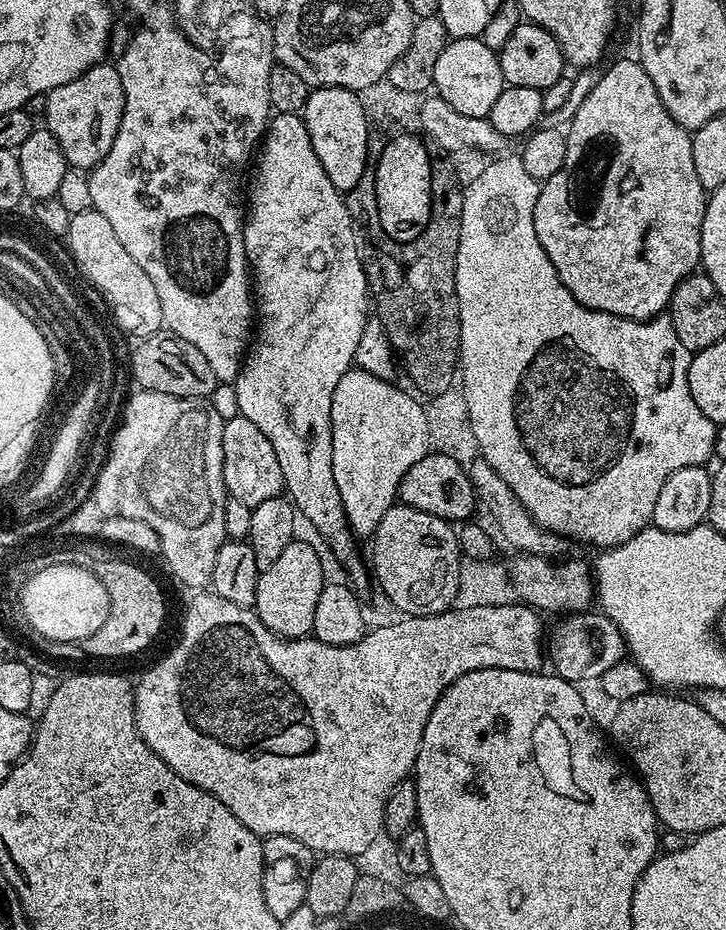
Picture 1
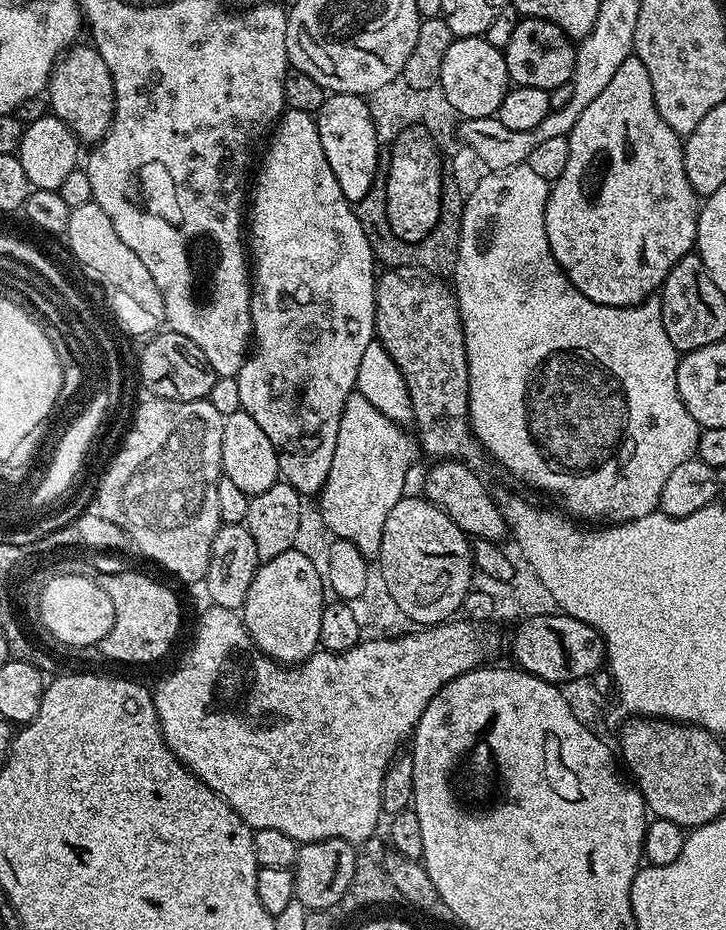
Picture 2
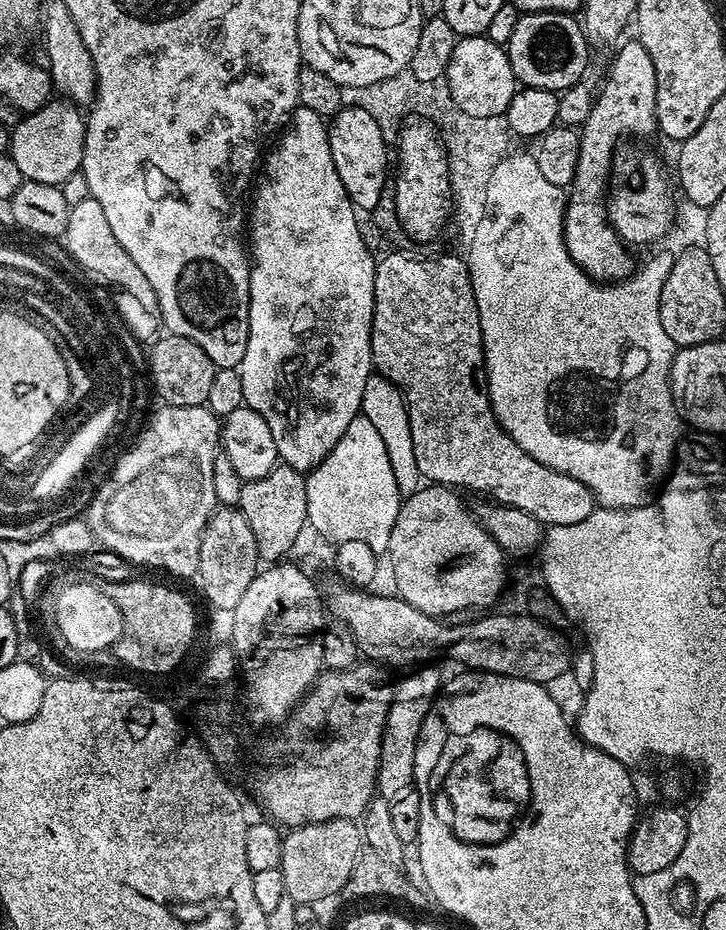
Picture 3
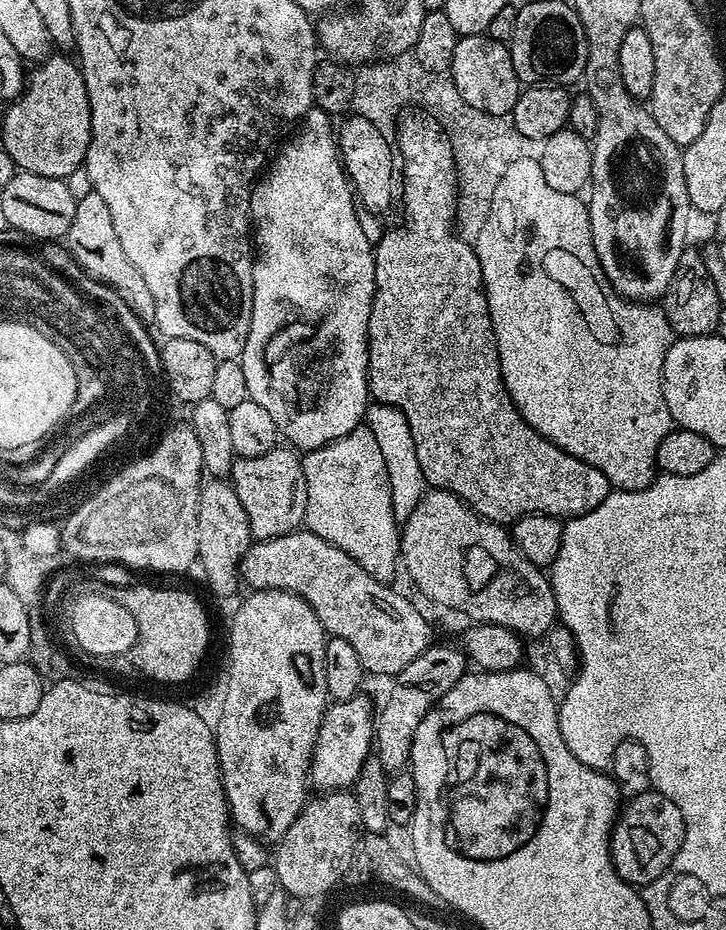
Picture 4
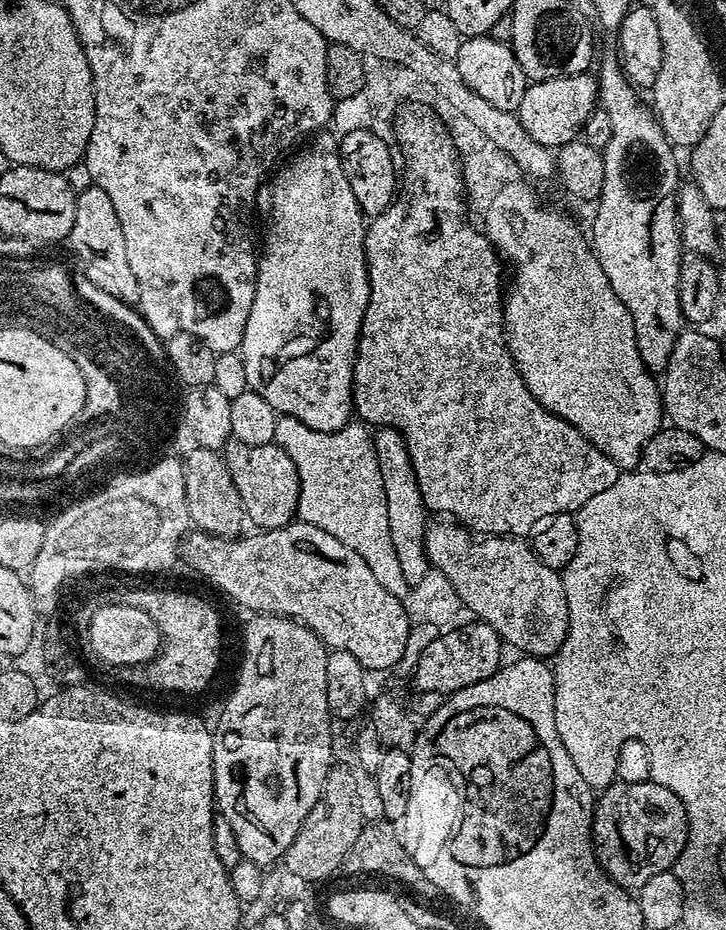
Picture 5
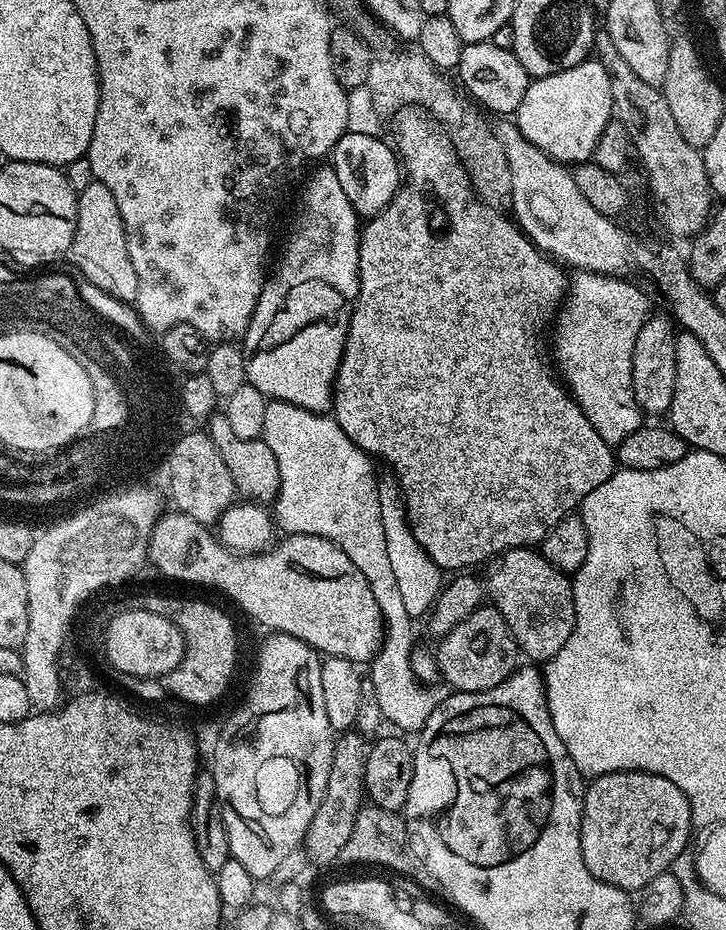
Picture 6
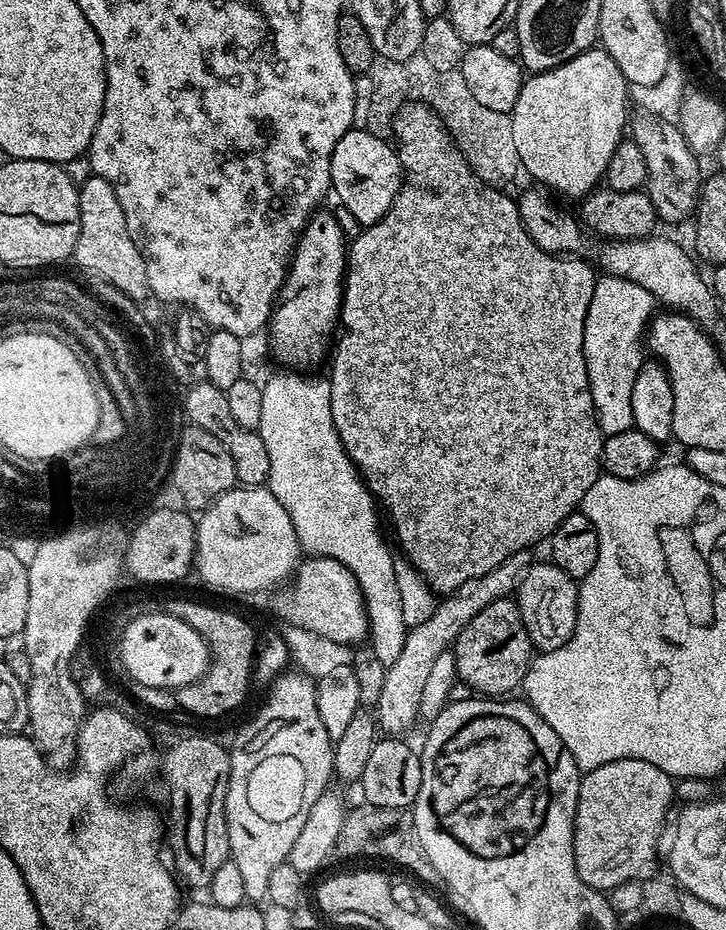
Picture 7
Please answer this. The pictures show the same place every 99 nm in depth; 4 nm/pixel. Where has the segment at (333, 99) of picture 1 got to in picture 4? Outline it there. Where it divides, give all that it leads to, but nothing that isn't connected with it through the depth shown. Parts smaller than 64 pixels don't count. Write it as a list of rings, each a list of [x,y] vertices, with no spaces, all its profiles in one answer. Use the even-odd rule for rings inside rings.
[[[355,114],[349,115],[348,118],[349,120],[338,128],[338,147],[344,173],[348,176],[348,183],[352,186],[359,207],[365,213],[384,212],[392,204],[393,145],[388,144],[382,136],[382,130],[378,130],[374,122]]]

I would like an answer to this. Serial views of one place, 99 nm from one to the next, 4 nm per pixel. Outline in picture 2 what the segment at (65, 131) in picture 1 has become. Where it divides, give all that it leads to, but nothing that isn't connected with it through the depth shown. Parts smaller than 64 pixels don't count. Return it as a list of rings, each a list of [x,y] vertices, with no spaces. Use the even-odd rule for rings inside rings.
[[[88,42],[69,48],[52,69],[46,99],[51,115],[57,116],[76,135],[77,141],[95,145],[111,128],[116,105],[114,82],[106,62],[102,62],[102,54],[98,54],[98,50]]]

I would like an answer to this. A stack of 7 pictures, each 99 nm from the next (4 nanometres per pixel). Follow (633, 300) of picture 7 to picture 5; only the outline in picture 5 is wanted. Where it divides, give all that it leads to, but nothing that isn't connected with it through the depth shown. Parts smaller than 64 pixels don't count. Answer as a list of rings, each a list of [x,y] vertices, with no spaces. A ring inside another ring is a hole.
[[[520,183],[508,184],[508,196],[495,196],[494,202],[490,202],[490,210],[482,218],[482,224],[484,224],[482,231],[485,236],[496,248],[497,253],[503,259],[505,256],[512,263],[512,285],[507,285],[506,295],[503,297],[504,335],[507,337],[507,347],[511,353],[512,361],[516,364],[521,378],[526,382],[530,394],[534,394],[534,398],[542,407],[573,424],[595,448],[602,450],[602,454],[609,456],[621,470],[635,469],[640,464],[640,453],[643,452],[646,442],[650,442],[652,435],[660,431],[662,421],[665,419],[661,385],[658,383],[657,377],[649,372],[648,367],[642,362],[634,338],[634,322],[630,318],[626,306],[622,306],[622,302],[618,302],[606,274],[602,274],[602,266],[596,255],[592,253],[585,233],[584,236],[580,233],[579,226],[566,213],[551,208],[532,189],[535,187],[531,183]]]

